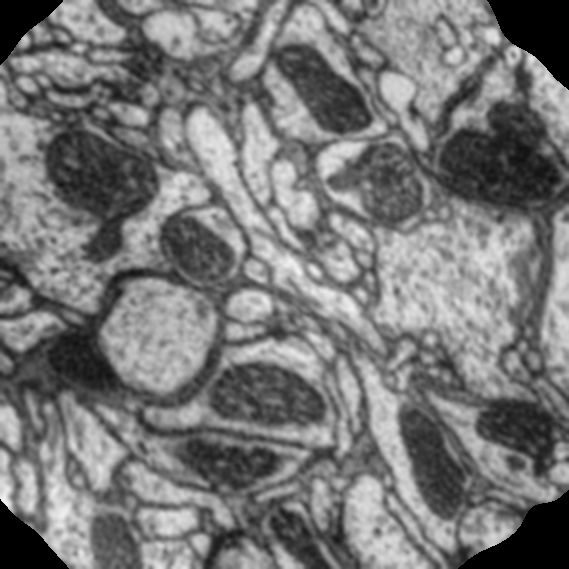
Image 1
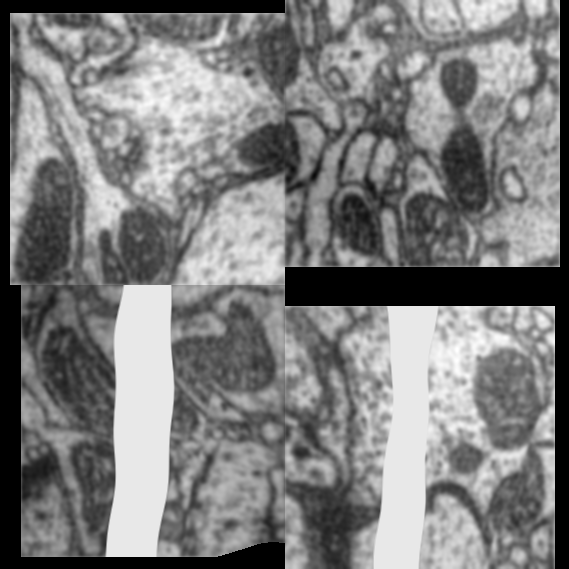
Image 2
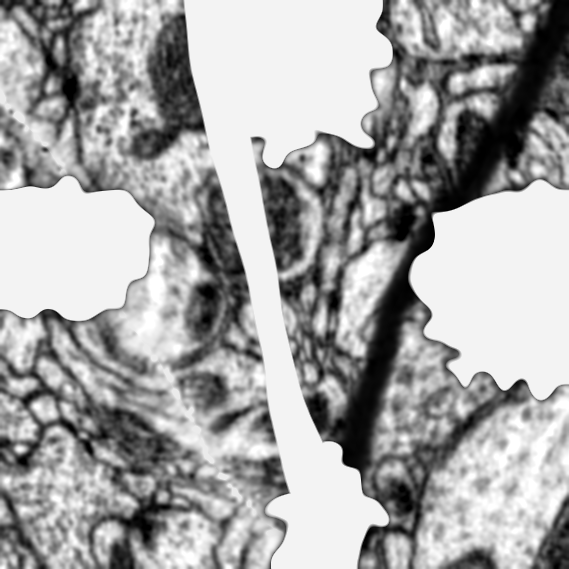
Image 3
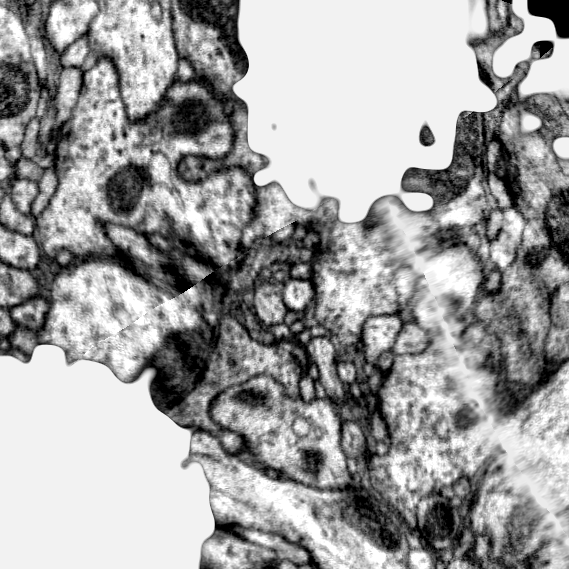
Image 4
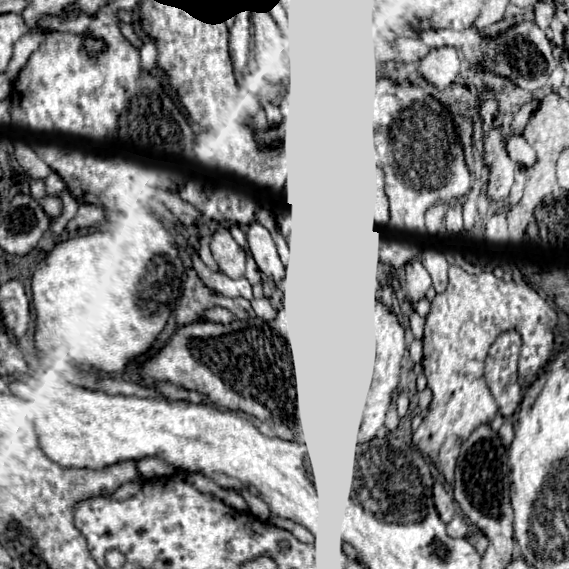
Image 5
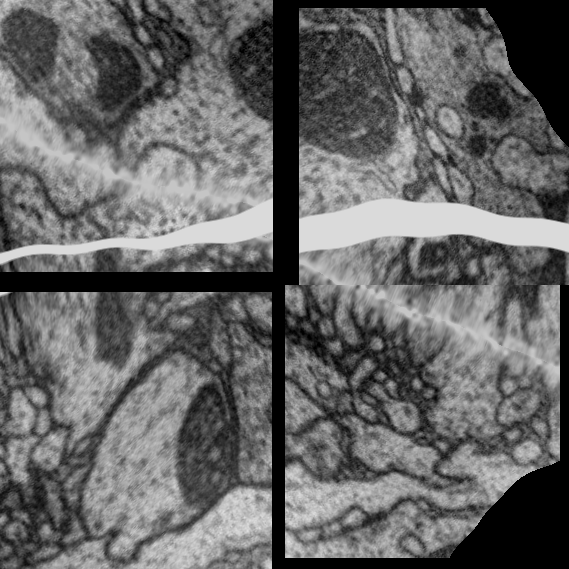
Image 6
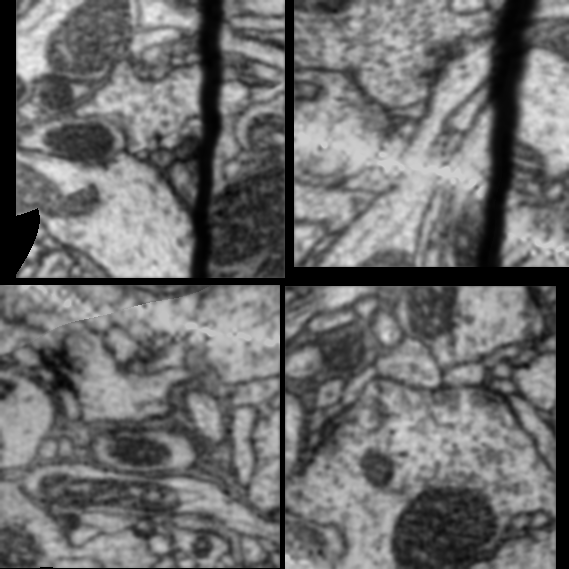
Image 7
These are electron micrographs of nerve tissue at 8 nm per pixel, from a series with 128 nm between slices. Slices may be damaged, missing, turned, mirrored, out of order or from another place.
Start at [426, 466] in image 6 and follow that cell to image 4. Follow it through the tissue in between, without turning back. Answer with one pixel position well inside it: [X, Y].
[256, 407]

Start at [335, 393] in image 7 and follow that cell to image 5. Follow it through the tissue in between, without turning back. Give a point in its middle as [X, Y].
[54, 206]

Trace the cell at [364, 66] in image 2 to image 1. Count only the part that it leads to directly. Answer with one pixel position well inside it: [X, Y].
[170, 122]

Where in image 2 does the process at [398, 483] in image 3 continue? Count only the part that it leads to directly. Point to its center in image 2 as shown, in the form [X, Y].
[187, 183]

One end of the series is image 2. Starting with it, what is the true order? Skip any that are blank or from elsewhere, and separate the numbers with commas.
2, 1, 3, 7, 5, 4, 6

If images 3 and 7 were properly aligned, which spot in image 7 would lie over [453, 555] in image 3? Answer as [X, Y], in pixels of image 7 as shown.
[42, 179]

